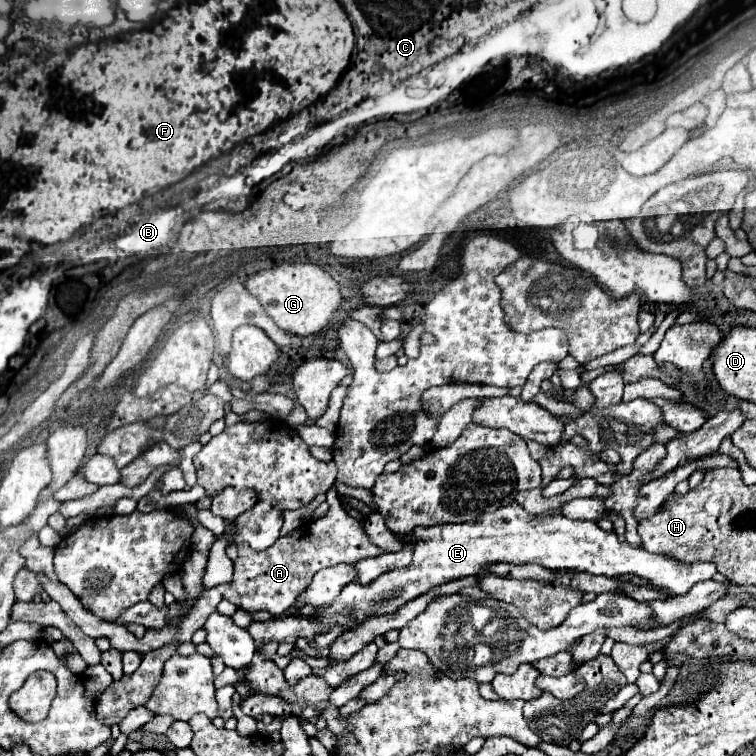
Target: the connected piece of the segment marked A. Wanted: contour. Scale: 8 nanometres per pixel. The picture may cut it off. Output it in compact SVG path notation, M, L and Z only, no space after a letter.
M336 501L324 517L306 521L306 525L278 537L278 541L266 551L252 551L246 543L240 543L234 581L224 593L224 599L249 613L268 611L272 617L282 615L294 605L294 599L310 585L312 577L320 569L334 567L338 563L354 565L362 559L378 557L380 553L382 549L366 537L364 519L350 517L342 503Z

